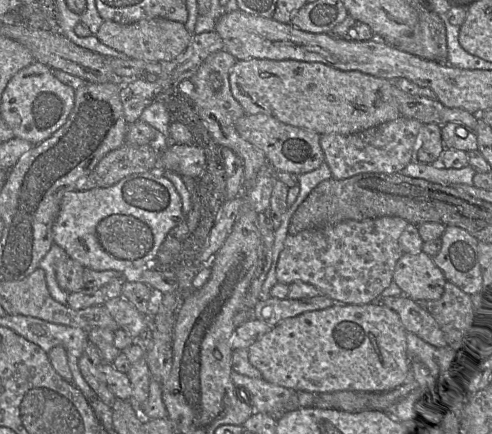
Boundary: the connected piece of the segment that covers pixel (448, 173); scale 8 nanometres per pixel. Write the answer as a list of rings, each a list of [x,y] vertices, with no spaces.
[[[413,161],[400,173],[410,178],[423,179],[442,186],[449,186],[473,185],[473,177],[476,171],[470,166],[461,169],[447,169],[438,164],[424,164]]]

